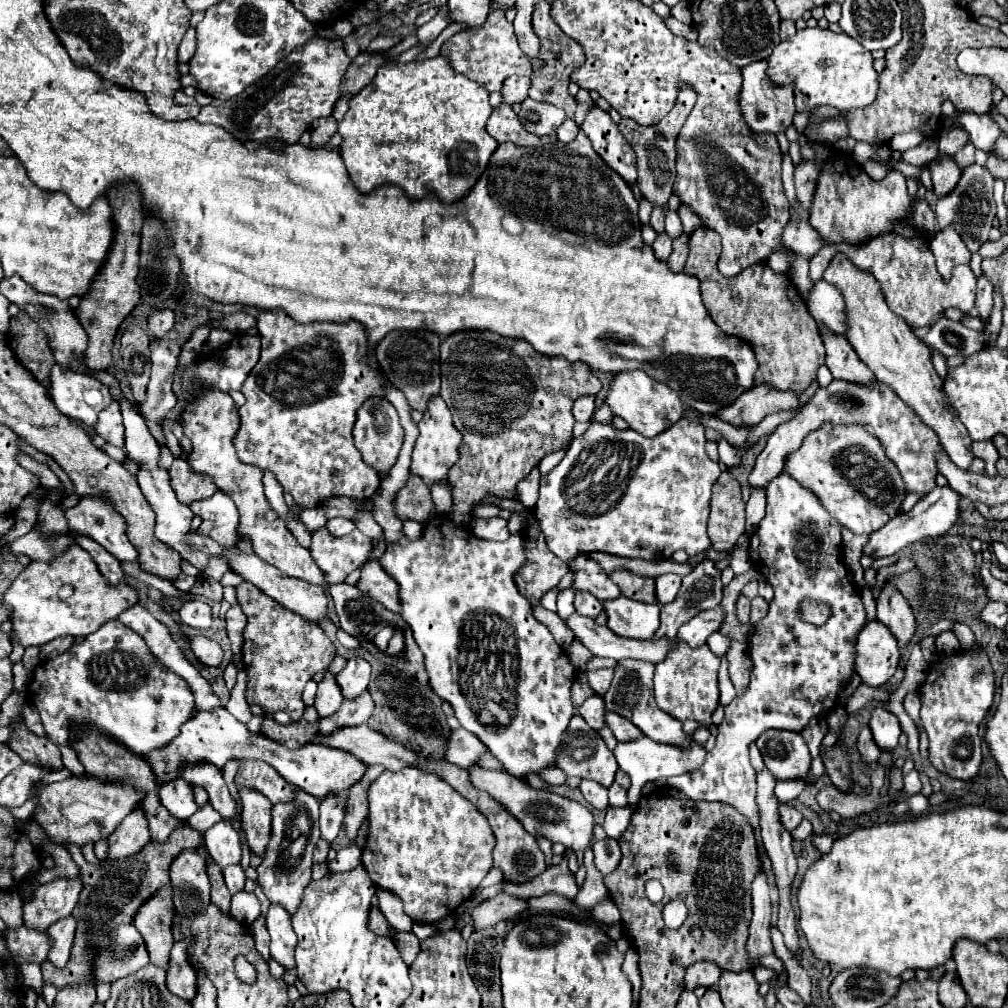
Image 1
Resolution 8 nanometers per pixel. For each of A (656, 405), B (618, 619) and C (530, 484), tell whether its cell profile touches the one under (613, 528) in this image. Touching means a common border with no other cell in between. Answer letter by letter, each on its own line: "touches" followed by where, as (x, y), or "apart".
A: touches (657, 433)
B: apart
C: touches (537, 492)

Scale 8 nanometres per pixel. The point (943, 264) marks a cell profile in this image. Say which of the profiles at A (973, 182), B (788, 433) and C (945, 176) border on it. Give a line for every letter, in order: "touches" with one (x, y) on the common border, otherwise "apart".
A: touches (960, 236)
B: apart
C: apart

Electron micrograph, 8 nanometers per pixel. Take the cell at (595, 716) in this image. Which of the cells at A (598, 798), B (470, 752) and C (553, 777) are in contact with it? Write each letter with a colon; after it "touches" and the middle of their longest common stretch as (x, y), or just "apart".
A: apart
B: apart
C: apart

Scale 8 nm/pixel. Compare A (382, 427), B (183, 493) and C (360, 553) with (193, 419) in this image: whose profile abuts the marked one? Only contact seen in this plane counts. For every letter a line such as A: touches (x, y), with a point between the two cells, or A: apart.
A: apart
B: touches (202, 473)
C: touches (317, 566)

